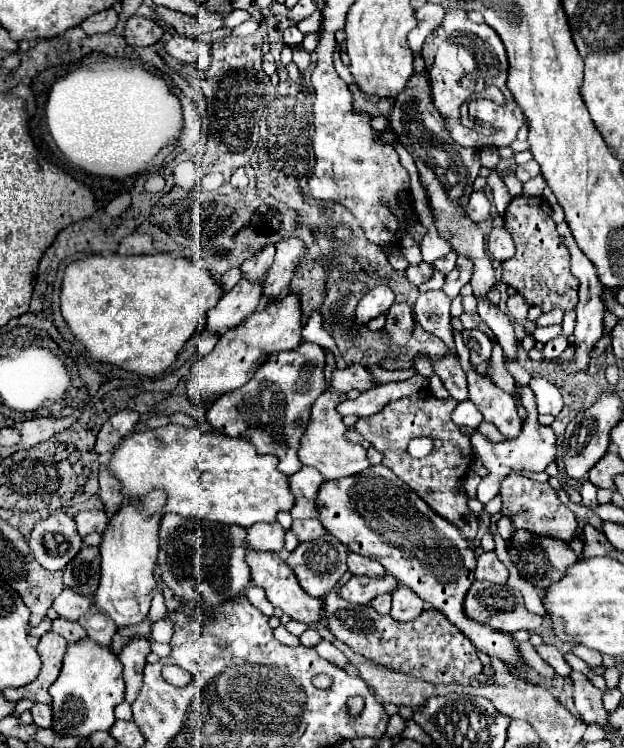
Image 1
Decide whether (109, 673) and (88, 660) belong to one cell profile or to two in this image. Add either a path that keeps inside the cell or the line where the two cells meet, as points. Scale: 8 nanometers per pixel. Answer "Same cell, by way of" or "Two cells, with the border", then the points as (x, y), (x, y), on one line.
Same cell, by way of (86, 662)

